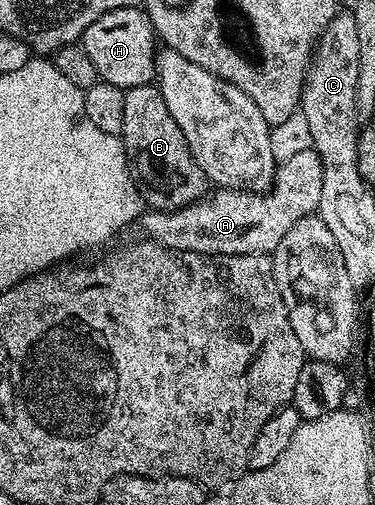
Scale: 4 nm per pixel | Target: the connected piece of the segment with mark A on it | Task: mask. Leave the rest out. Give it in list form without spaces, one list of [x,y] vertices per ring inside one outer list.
[[[311,150],[292,154],[292,158],[281,161],[274,173],[274,184],[265,193],[236,191],[229,188],[215,189],[195,204],[177,208],[171,212],[147,211],[141,217],[143,237],[149,238],[156,244],[163,244],[172,250],[199,252],[200,254],[262,254],[271,255],[280,240],[288,234],[288,230],[304,217],[313,215],[319,206],[321,187],[324,186],[324,165],[317,152]]]

